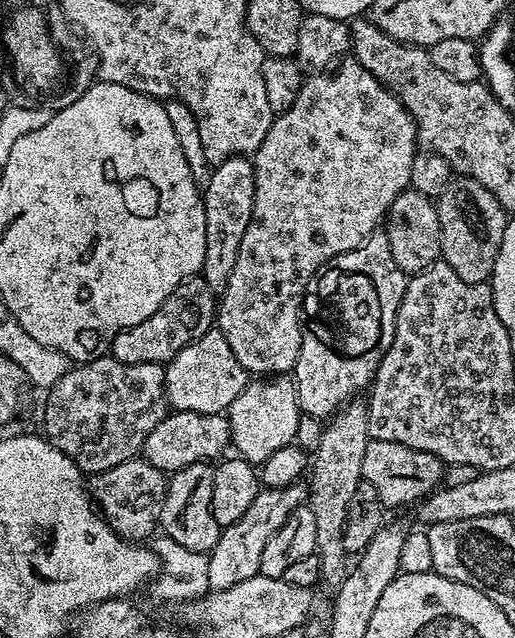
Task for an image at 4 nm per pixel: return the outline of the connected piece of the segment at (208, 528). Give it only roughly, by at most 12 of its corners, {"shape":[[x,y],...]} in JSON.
{"shape":[[190,463],[168,477],[159,528],[209,554],[212,514],[214,468]]}

